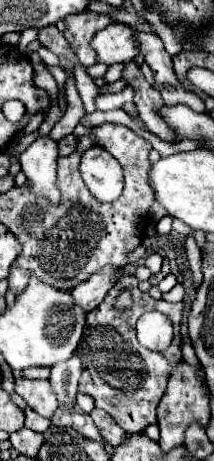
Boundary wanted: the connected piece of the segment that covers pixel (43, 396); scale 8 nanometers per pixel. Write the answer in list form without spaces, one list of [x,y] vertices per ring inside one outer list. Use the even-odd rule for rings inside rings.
[[[16,379],[16,393],[42,417],[52,417],[58,409],[56,395],[52,393],[52,387],[48,381],[40,379]]]

